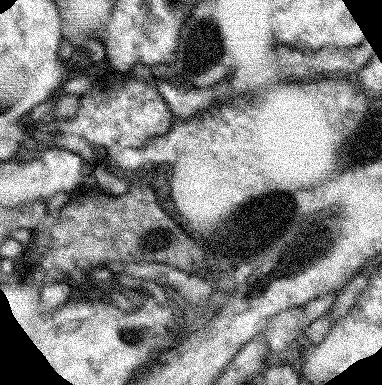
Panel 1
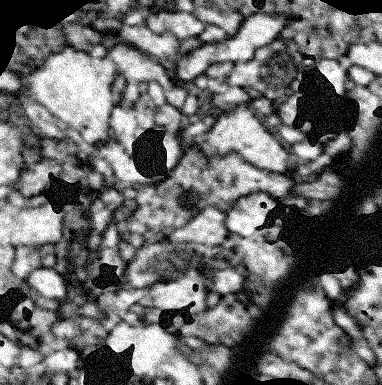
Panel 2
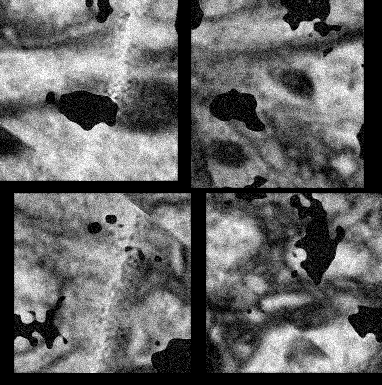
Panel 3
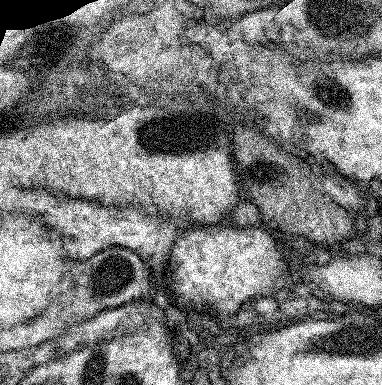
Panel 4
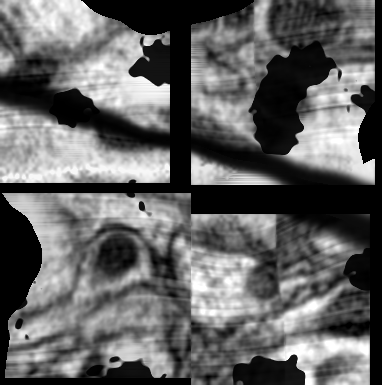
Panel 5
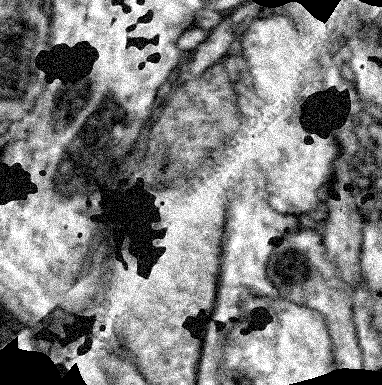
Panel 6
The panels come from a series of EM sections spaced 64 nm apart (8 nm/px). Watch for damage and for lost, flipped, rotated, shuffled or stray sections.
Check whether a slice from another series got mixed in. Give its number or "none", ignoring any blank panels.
2

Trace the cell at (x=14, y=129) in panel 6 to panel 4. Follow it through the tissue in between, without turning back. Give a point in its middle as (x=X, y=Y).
(x=217, y=44)

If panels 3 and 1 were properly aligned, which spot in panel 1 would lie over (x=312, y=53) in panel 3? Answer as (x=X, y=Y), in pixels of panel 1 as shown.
(x=141, y=369)

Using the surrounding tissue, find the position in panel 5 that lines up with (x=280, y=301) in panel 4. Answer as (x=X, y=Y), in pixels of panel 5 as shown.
(x=268, y=319)

